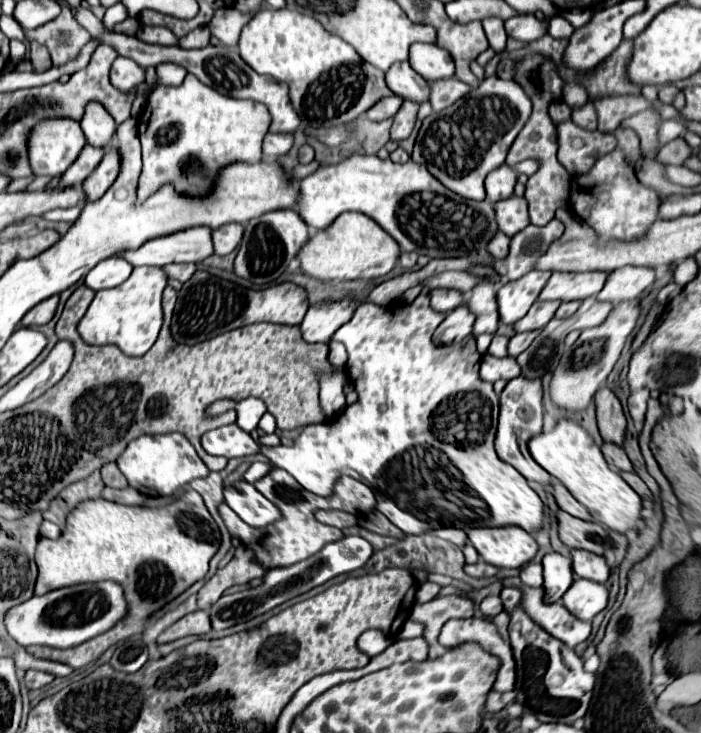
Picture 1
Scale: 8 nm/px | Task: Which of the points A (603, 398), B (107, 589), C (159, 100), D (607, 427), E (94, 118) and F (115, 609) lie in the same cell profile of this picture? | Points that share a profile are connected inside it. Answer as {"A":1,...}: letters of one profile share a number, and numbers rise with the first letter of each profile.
{"A":1,"B":2,"C":3,"D":1,"E":4,"F":2}

